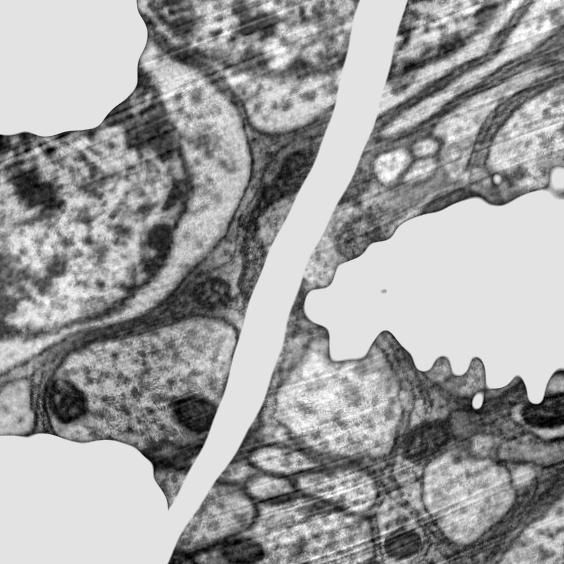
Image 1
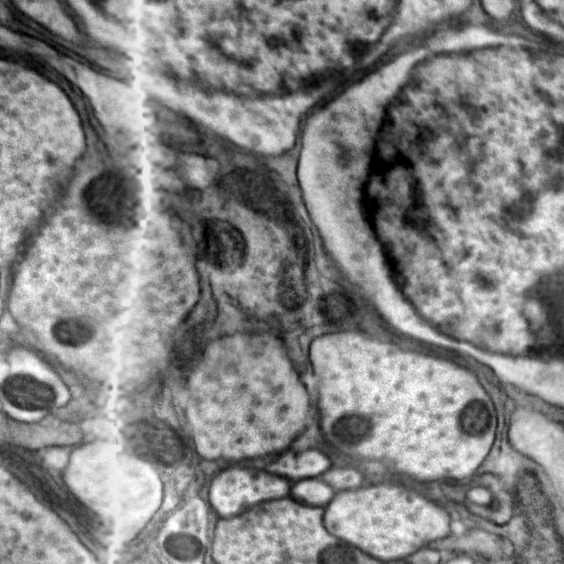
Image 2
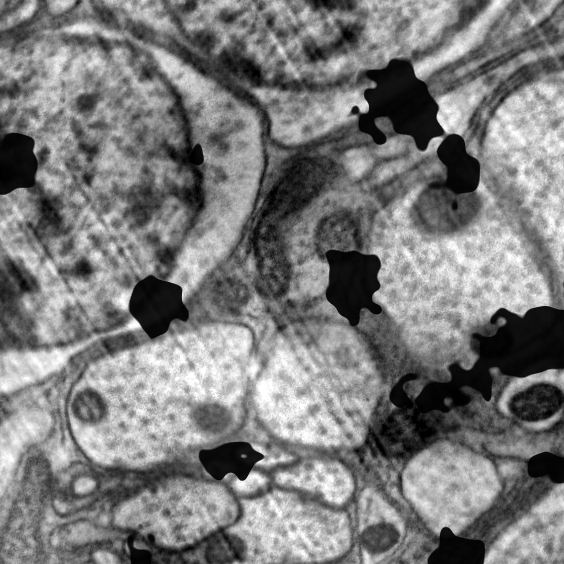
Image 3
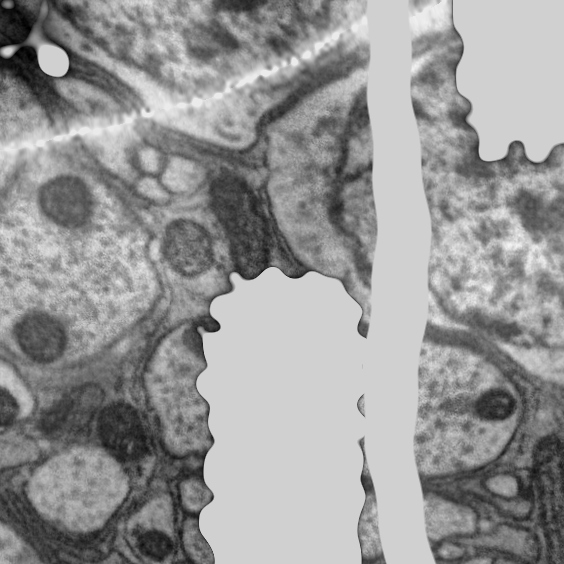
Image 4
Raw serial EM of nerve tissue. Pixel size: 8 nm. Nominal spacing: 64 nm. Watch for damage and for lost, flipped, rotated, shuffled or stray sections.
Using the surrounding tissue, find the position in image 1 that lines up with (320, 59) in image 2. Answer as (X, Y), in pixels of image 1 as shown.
(221, 40)

